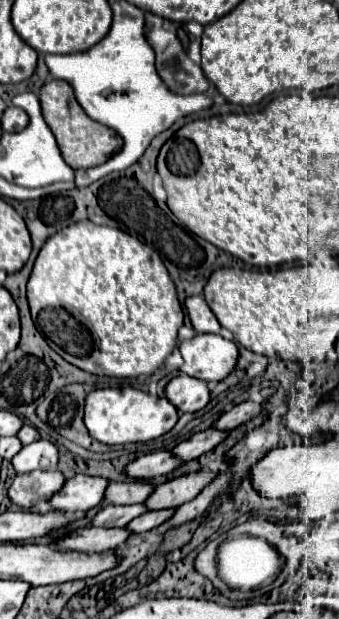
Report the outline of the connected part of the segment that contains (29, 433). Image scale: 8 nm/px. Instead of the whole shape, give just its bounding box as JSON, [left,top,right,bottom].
[17,423,39,445]

